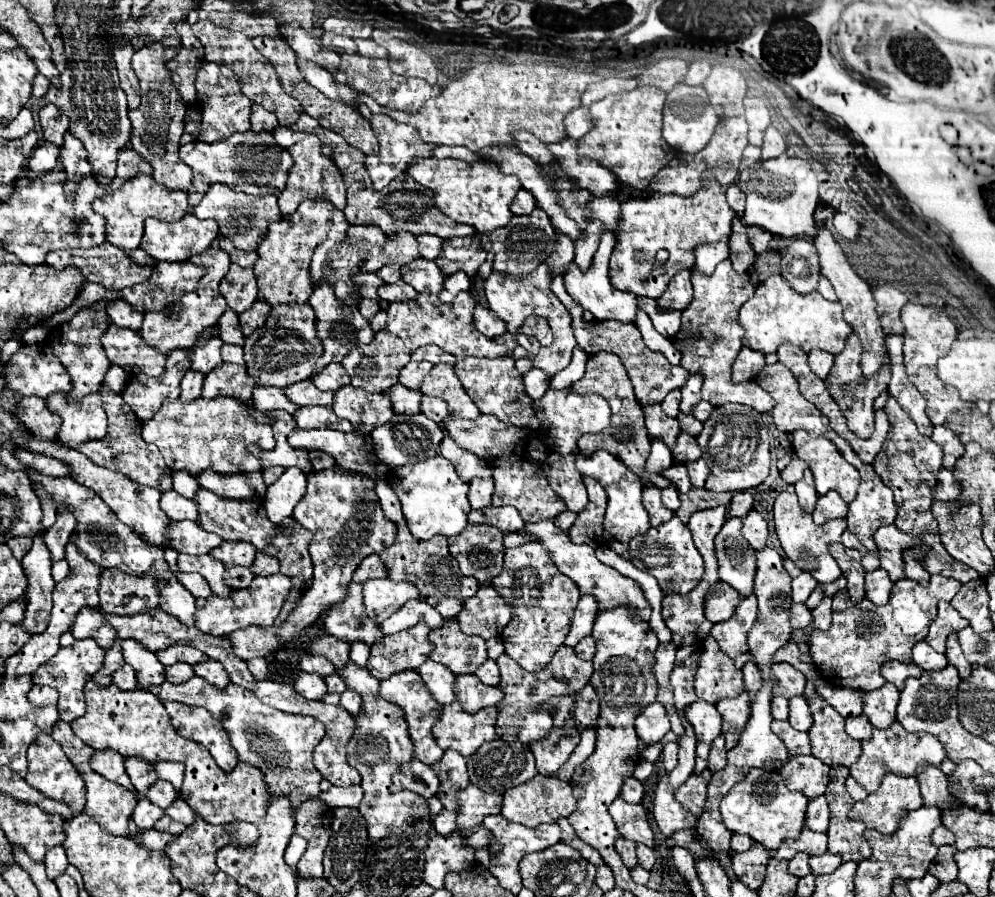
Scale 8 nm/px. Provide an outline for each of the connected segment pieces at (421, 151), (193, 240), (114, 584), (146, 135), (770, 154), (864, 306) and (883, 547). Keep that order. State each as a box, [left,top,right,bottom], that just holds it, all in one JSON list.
[[363,114,435,190],[139,214,219,262],[99,570,159,616],[129,42,191,192],[761,126,787,160],[815,226,887,378],[875,526,917,582]]

